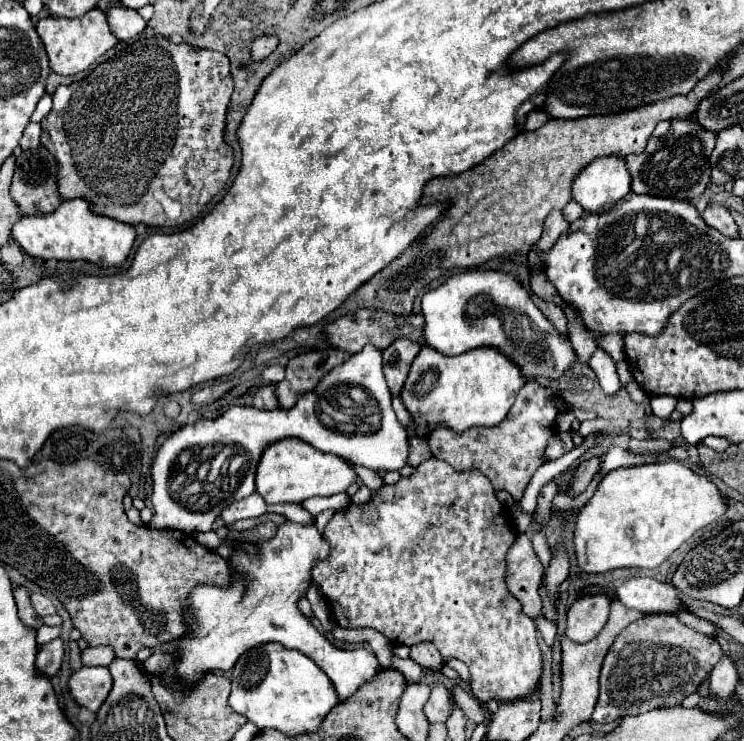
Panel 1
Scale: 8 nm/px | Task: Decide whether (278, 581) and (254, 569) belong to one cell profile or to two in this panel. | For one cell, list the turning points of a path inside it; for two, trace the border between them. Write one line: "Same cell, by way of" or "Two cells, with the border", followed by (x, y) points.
Same cell, by way of (265, 578)

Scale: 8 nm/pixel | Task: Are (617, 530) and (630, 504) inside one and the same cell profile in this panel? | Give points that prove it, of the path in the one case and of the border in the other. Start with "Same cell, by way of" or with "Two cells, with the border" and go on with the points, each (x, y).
Same cell, by way of (617, 514)

